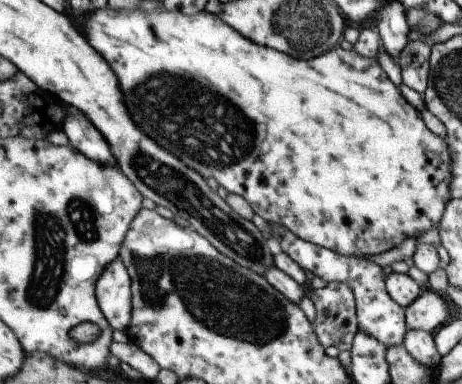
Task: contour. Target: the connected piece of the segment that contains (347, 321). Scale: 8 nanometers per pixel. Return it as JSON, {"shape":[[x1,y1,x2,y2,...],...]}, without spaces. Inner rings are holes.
{"shape":[[342,281,328,283,324,289,314,289,311,300,316,306,317,316,314,320,315,331,324,347,336,347,336,349,349,351,354,337,358,333,355,298,350,286]]}

